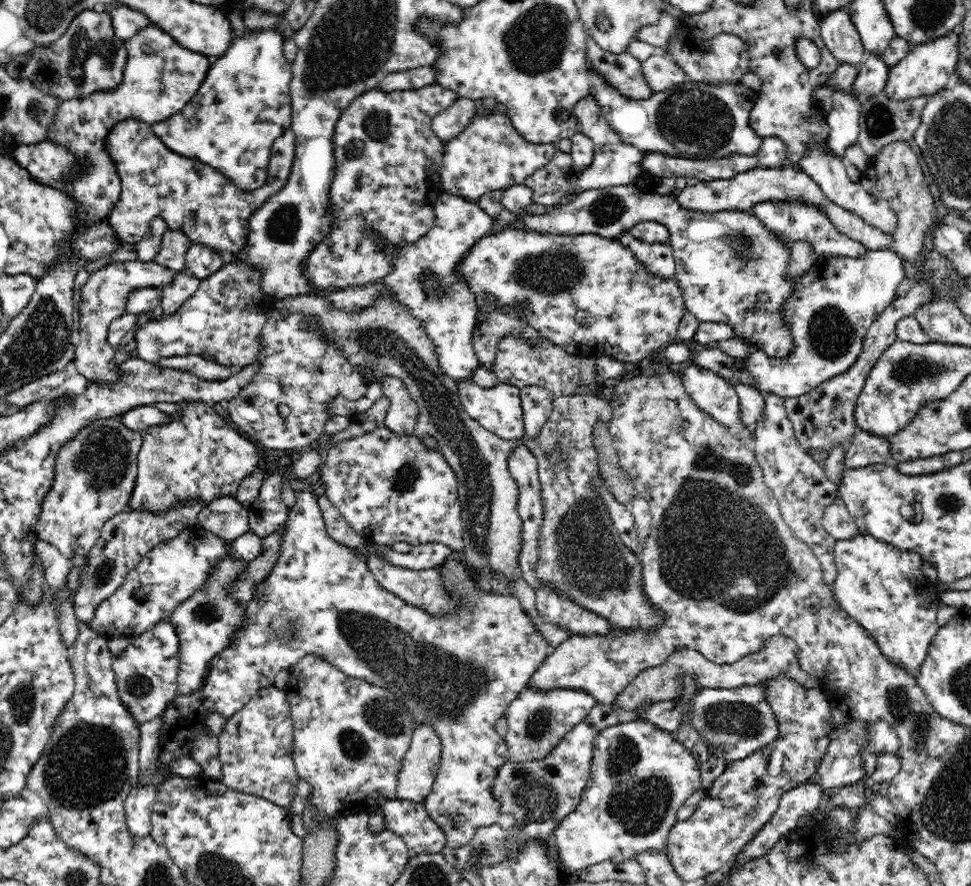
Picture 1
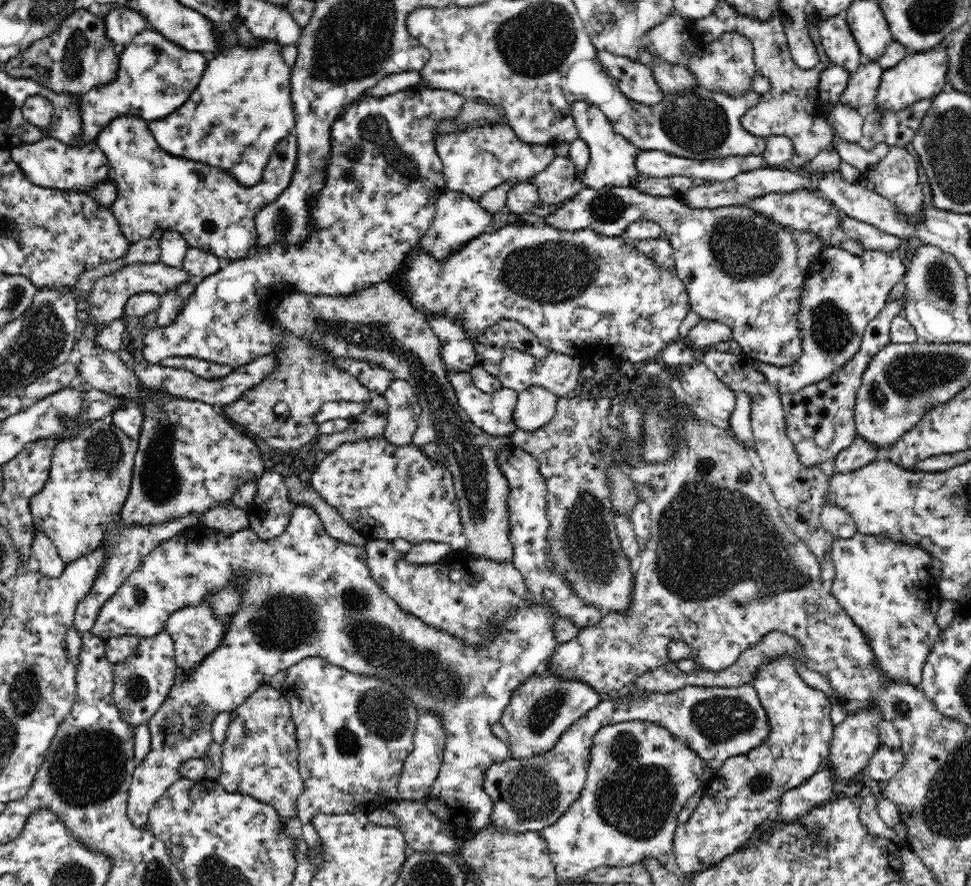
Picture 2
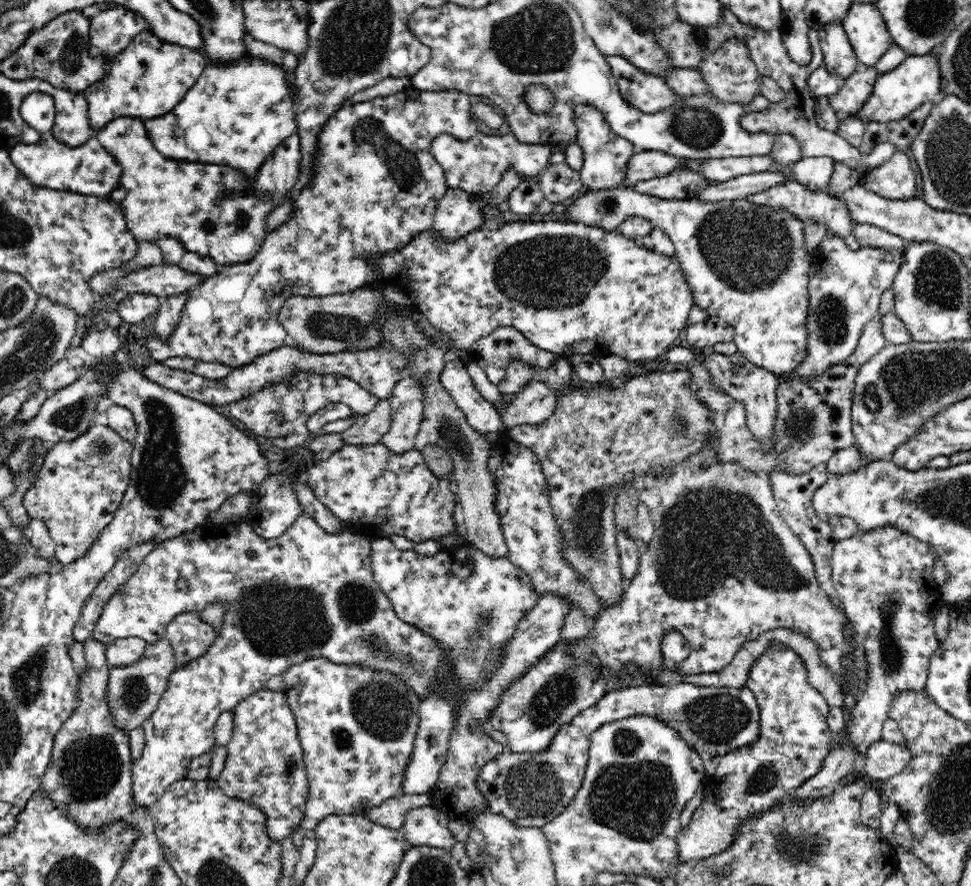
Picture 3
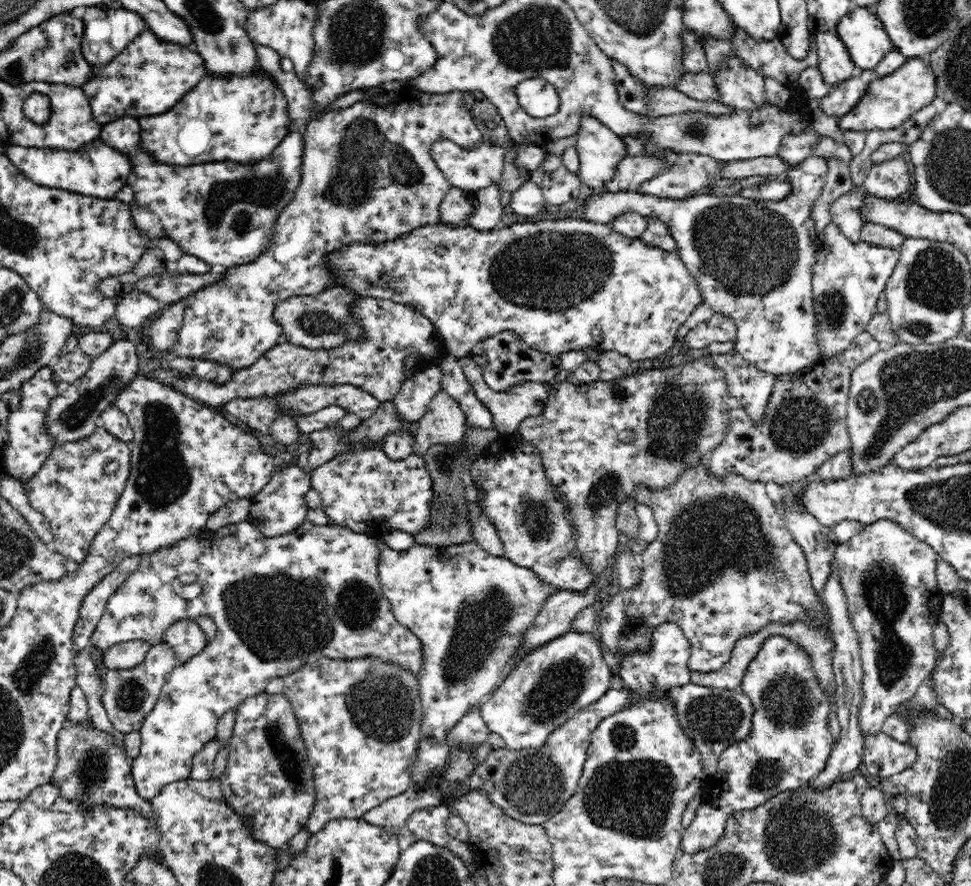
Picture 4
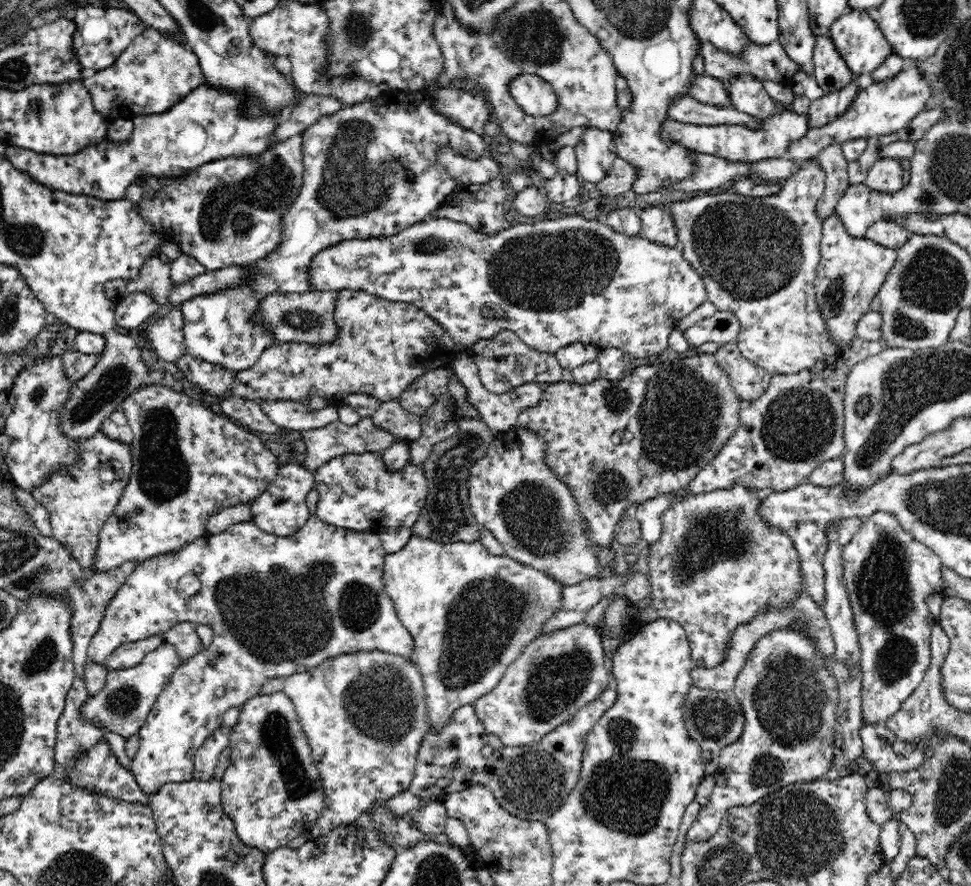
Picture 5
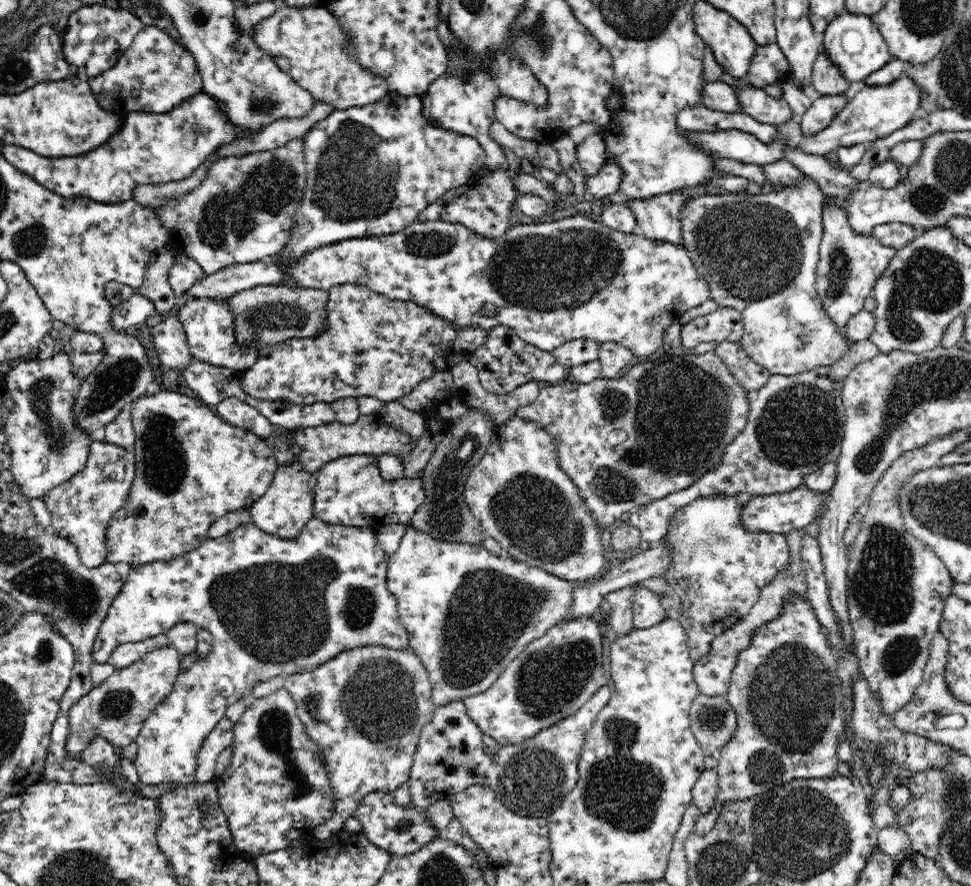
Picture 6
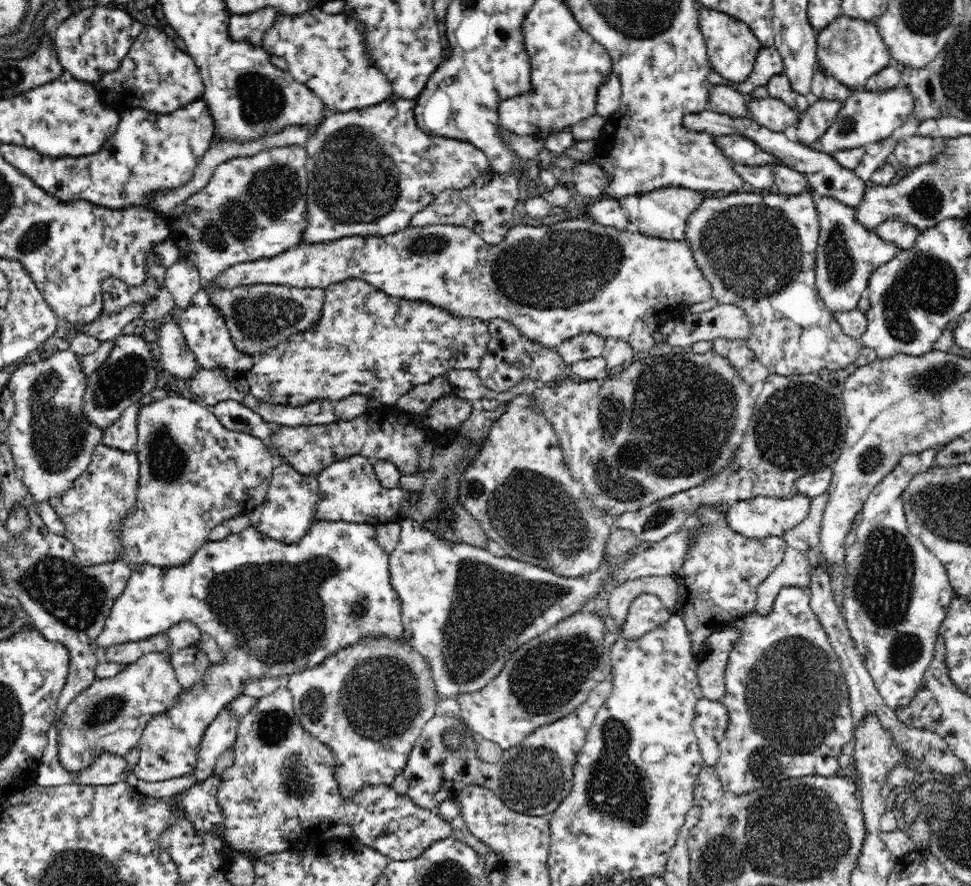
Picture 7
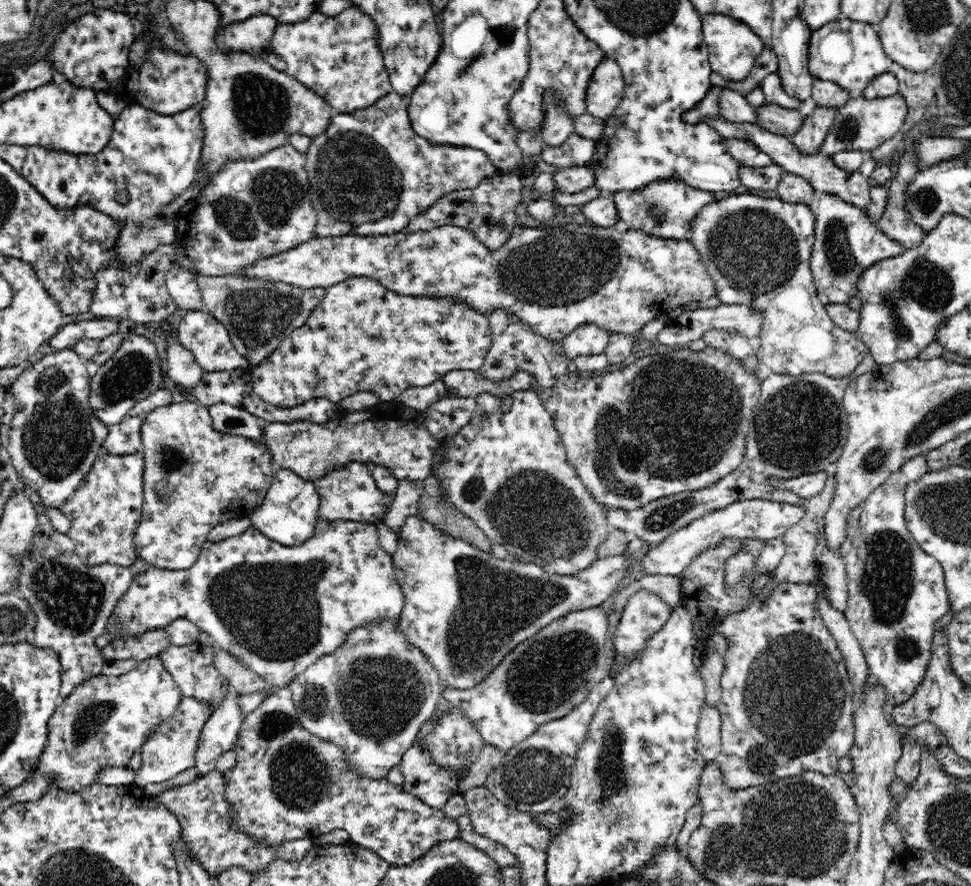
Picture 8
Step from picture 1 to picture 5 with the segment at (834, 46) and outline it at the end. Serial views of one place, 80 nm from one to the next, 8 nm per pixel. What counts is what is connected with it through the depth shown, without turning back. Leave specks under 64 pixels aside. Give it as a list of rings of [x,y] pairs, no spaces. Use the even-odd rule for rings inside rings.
[[[828,34],[817,36],[815,39],[812,74],[814,81],[818,83],[824,94],[839,91],[842,87],[848,86],[848,83],[855,78],[836,51],[832,39]]]

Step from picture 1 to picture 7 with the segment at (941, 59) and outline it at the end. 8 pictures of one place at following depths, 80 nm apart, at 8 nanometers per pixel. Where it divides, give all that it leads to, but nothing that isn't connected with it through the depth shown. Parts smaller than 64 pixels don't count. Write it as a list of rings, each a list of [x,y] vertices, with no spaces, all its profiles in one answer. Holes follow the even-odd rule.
[[[896,86],[887,91],[852,92],[841,104],[840,110],[828,130],[815,142],[811,148],[815,151],[832,155],[837,150],[864,147],[866,144],[887,139],[897,127],[912,115],[914,99],[907,86]]]

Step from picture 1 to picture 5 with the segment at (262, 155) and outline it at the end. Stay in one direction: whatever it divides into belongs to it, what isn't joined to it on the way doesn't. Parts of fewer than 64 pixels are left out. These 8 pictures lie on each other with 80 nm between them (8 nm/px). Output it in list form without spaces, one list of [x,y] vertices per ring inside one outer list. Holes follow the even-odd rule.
[[[206,83],[191,90],[170,110],[160,114],[136,114],[130,118],[132,132],[124,142],[103,140],[71,155],[47,155],[14,145],[5,148],[5,157],[18,169],[28,173],[30,178],[52,190],[66,191],[68,194],[99,198],[103,201],[117,201],[125,198],[127,188],[140,177],[179,177],[196,167],[234,156],[252,158],[272,148],[272,134],[276,127],[275,114],[264,113],[259,117],[246,117],[242,110],[242,97],[228,90],[214,89]]]

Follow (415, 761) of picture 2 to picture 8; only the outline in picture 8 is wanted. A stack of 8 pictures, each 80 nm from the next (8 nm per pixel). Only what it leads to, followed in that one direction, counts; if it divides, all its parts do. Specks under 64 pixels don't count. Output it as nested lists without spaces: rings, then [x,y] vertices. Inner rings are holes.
[[[412,516],[405,520],[405,523],[401,526],[398,546],[393,551],[393,572],[396,577],[397,584],[400,585],[402,592],[404,593],[405,605],[401,615],[399,616],[399,628],[401,632],[405,634],[408,642],[411,642],[414,646],[417,646],[428,660],[434,665],[439,677],[441,678],[441,684],[444,688],[452,689],[472,689],[475,685],[478,685],[500,661],[512,650],[515,646],[518,646],[520,642],[526,639],[530,639],[531,636],[538,633],[540,629],[544,629],[544,626],[548,626],[551,622],[554,622],[556,618],[566,616],[568,612],[574,610],[586,610],[592,606],[606,605],[623,585],[632,580],[637,573],[638,560],[646,552],[646,542],[639,537],[629,535],[628,544],[626,544],[626,550],[622,554],[618,554],[612,557],[606,557],[603,559],[595,559],[592,565],[584,570],[580,570],[579,573],[573,575],[562,576],[559,574],[550,574],[545,571],[544,568],[524,561],[518,561],[513,559],[499,559],[491,553],[486,553],[470,543],[462,540],[461,538],[454,538],[449,534],[443,532],[439,528],[436,528],[428,521]]]

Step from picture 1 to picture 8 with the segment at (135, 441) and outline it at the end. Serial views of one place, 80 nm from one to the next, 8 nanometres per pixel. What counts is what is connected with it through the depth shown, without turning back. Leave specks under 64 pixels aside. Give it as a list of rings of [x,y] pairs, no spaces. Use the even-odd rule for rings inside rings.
[[[102,450],[76,492],[59,508],[72,523],[67,534],[74,541],[75,552],[84,564],[96,566],[108,562],[131,567],[137,559],[133,536],[137,524],[141,522],[144,502],[144,469],[144,457],[141,451],[129,455],[111,455],[106,450]]]

